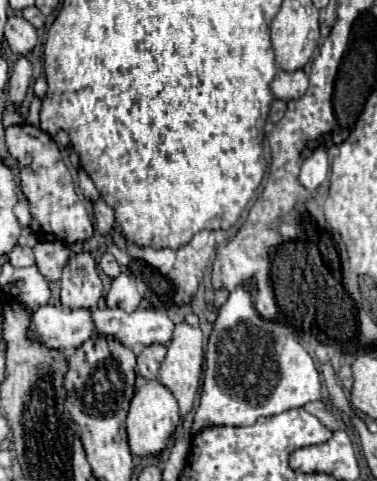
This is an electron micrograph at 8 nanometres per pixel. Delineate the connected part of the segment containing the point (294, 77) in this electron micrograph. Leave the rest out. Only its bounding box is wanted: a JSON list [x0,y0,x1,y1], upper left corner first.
[270,69,308,101]

